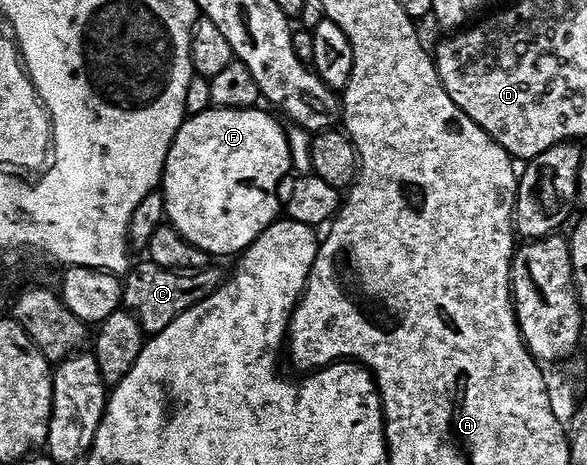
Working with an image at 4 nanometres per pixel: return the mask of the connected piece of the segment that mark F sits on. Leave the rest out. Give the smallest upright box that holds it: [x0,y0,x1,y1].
[161,107,293,257]

